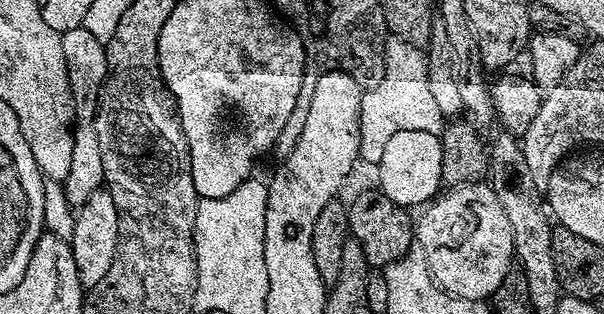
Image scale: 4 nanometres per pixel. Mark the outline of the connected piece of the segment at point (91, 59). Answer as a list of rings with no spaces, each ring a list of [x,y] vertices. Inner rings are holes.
[[[75,27],[61,34],[62,54],[66,56],[66,73],[70,81],[70,93],[74,108],[72,140],[74,153],[70,157],[70,173],[62,181],[64,195],[73,203],[73,208],[80,208],[95,191],[101,190],[104,183],[102,152],[98,149],[98,137],[94,129],[93,117],[96,115],[96,102],[100,86],[108,72],[105,44],[85,27]]]

